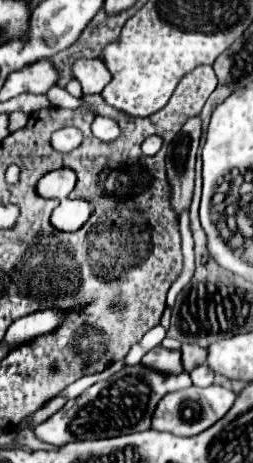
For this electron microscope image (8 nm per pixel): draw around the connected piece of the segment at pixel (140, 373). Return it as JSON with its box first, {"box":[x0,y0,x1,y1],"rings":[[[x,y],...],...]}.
{"box":[35,364,191,446],"rings":[[[141,364],[125,366],[109,380],[97,382],[87,388],[75,400],[69,400],[59,412],[49,416],[45,422],[35,426],[35,434],[39,440],[49,442],[53,446],[67,444],[71,440],[91,440],[91,438],[113,438],[133,432],[143,432],[151,428],[151,418],[157,408],[157,402],[169,394],[191,386],[191,378],[187,372],[181,376],[161,376]]]}

